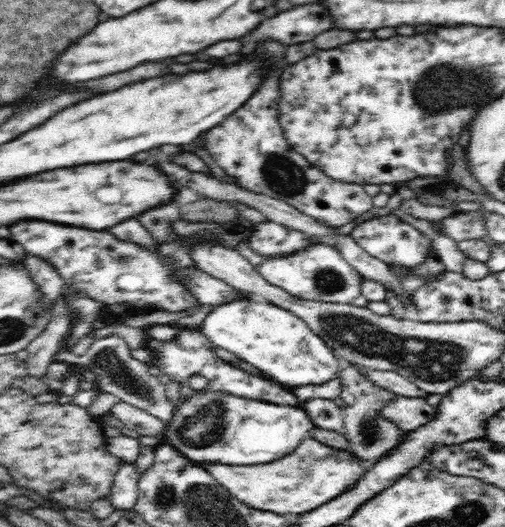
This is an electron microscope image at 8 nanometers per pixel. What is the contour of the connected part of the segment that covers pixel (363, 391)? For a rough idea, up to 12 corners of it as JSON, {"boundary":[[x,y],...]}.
{"boundary":[[343,368],[343,433],[375,463],[405,434],[379,416],[394,394]]}

